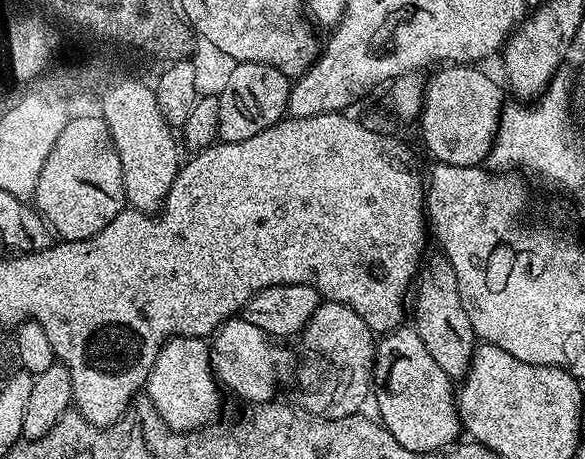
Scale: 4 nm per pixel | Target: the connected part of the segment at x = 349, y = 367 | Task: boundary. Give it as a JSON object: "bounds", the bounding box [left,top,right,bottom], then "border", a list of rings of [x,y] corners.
{"bounds":[297,301,376,419],"border":[[[322,301],[301,332],[301,368],[297,372],[297,390],[304,406],[312,417],[343,419],[360,413],[370,399],[374,385],[376,335],[357,312],[340,302]]]}

